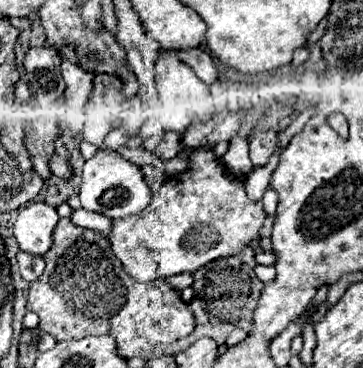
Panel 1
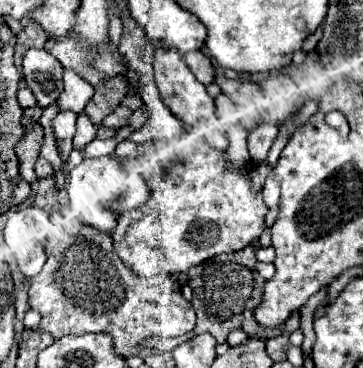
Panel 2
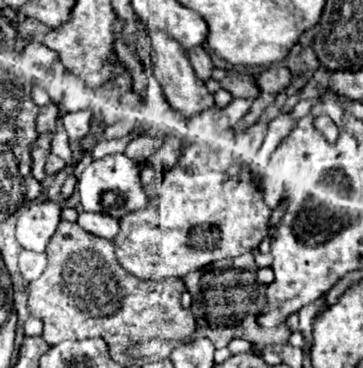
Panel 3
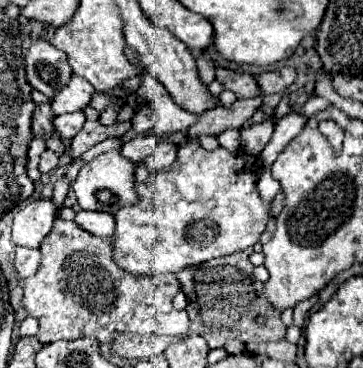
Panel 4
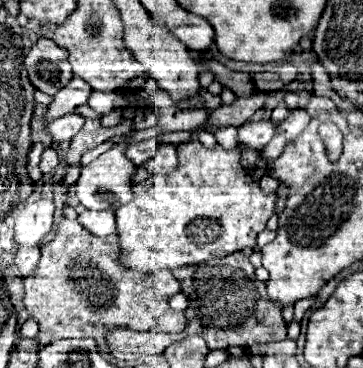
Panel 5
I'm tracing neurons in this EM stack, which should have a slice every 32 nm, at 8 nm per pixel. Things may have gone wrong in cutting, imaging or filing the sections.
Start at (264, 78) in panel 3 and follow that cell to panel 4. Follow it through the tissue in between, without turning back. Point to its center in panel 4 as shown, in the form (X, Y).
(278, 82)

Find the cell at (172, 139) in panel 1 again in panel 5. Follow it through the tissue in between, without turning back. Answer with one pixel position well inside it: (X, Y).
(165, 163)

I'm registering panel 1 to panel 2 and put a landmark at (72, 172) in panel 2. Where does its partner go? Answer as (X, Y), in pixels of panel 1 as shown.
(84, 168)

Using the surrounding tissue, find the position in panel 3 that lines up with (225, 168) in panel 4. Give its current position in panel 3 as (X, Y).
(231, 169)

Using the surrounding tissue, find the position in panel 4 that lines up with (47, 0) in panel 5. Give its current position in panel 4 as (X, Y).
(47, 0)

